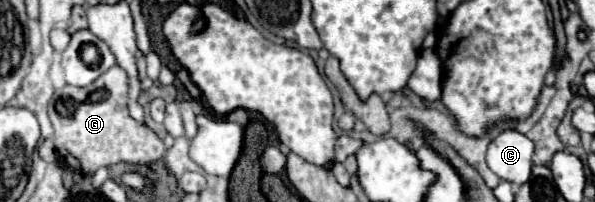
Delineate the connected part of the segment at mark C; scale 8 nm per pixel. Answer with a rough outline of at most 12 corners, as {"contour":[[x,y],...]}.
{"contour":[[503,131],[489,143],[487,165],[523,185],[531,177],[533,141]]}

